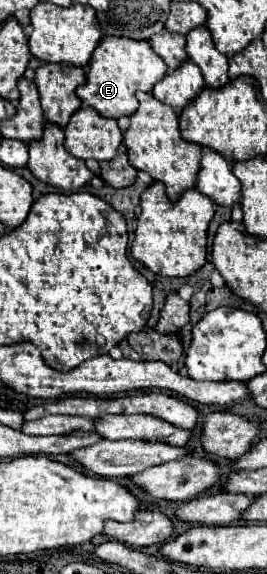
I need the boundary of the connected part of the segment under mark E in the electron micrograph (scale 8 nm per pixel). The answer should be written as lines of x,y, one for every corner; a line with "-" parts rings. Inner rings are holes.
105,37
99,47
95,49
89,69
87,69
87,83
81,85
75,93
81,101
93,107
99,115
109,119
131,117
137,111
137,91
149,93
151,87
167,75
167,65
147,41
135,39
121,39
121,37

